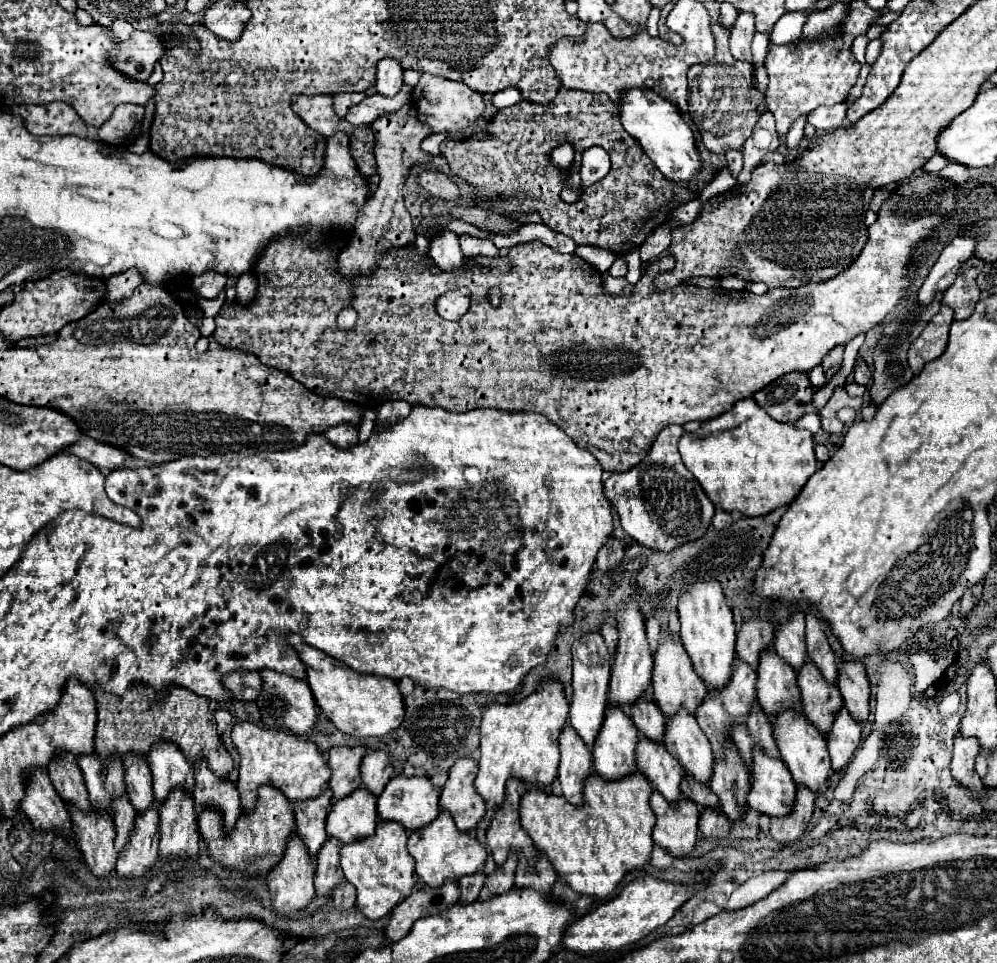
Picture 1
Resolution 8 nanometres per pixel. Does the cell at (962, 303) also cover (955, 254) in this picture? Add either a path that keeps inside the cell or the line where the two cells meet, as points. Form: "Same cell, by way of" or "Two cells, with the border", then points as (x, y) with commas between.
Two cells, with the border (943, 293), (954, 283), (955, 277), (958, 275), (958, 270), (962, 267), (962, 264), (964, 264), (966, 260), (969, 260), (970, 258), (974, 257)

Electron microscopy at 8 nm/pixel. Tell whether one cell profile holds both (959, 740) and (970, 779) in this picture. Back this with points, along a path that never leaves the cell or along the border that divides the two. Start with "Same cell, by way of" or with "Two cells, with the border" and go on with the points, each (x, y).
Same cell, by way of (968, 777)

